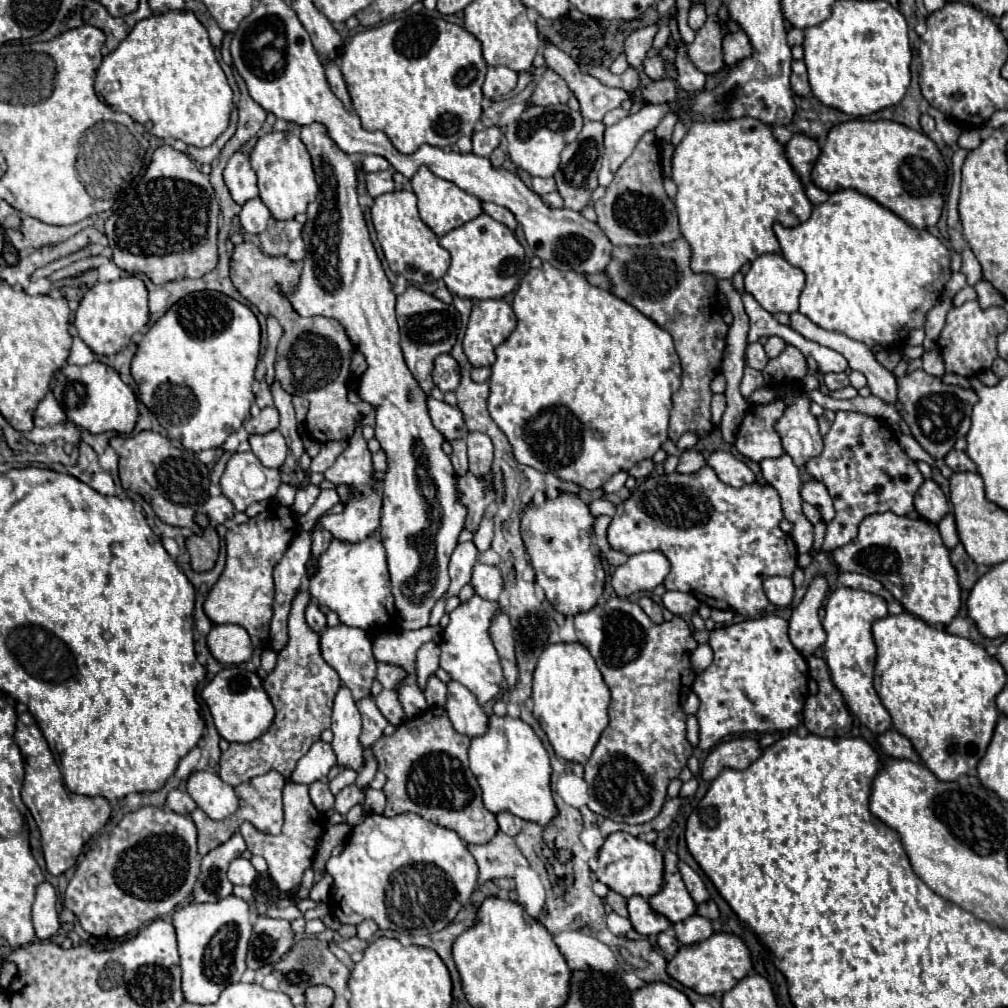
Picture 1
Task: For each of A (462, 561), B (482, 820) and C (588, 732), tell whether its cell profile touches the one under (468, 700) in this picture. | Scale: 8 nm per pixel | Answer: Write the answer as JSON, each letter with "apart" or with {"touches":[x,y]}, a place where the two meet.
{"A":"apart","B":{"touches":[453,726]},"C":"apart"}

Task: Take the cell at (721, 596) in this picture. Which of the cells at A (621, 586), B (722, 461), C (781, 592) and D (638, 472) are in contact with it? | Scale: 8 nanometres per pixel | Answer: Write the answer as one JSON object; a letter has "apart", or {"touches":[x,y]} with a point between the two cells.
{"A":{"touches":[661,553]},"B":{"touches":[725,482]},"C":{"touches":[769,577]},"D":{"touches":[646,477]}}

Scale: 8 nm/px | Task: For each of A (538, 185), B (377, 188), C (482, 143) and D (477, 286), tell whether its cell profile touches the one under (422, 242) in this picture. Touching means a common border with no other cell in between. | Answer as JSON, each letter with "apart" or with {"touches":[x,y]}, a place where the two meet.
{"A":"apart","B":{"touches":[384,193]},"C":"apart","D":{"touches":[449,255]}}

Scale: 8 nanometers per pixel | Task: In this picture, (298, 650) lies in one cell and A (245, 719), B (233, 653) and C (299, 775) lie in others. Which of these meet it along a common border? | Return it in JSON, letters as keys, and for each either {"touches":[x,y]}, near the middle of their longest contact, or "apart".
{"A":{"touches":[270,723]},"B":"apart","C":{"touches":[301,757]}}

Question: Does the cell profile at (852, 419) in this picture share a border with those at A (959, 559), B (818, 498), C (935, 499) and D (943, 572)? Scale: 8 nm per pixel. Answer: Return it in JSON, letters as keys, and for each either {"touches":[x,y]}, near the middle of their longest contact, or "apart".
{"A":"apart","B":{"touches":[829,495]},"C":{"touches":[915,494]},"D":{"touches":[859,526]}}

